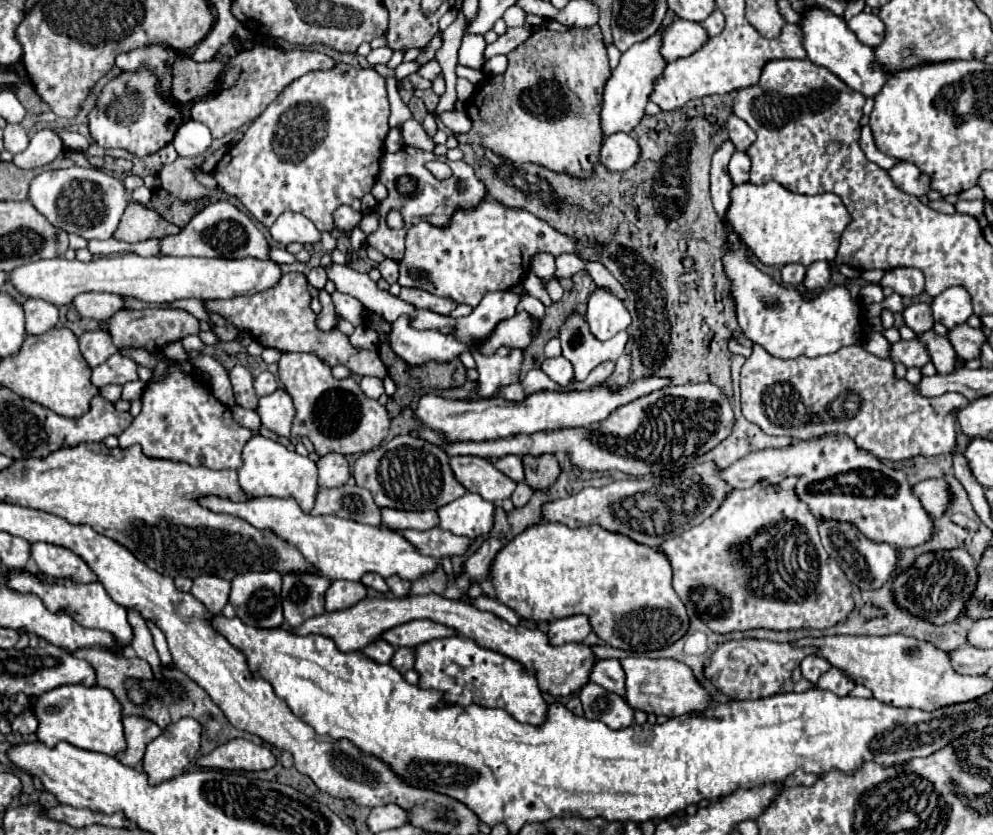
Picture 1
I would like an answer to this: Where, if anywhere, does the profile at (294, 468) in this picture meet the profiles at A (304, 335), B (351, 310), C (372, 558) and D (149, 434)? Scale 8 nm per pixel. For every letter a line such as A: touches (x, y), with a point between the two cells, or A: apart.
A: apart
B: apart
C: touches (283, 497)
D: touches (241, 451)

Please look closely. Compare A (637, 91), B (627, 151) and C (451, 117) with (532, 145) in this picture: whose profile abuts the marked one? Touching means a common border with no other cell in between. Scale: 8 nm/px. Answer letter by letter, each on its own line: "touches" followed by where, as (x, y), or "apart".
A: touches (601, 105)
B: touches (599, 150)
C: touches (469, 121)

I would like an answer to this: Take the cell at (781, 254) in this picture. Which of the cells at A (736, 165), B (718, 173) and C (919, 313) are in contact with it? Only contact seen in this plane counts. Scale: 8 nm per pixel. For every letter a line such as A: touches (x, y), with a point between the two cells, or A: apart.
A: touches (741, 182)
B: touches (729, 201)
C: apart

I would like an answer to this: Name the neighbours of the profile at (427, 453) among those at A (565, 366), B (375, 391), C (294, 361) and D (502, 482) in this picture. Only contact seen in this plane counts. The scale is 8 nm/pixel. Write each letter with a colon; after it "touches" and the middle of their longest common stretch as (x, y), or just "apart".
A: apart
B: apart
C: touches (373, 448)
D: touches (454, 475)

